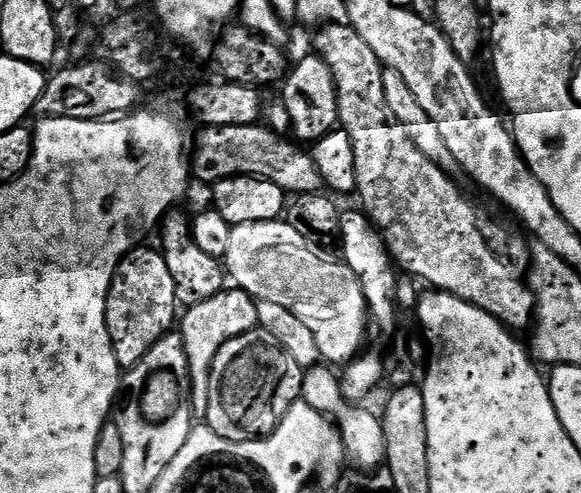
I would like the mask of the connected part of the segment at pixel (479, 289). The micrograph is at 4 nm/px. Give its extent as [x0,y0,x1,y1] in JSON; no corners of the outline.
[314,23,535,329]

